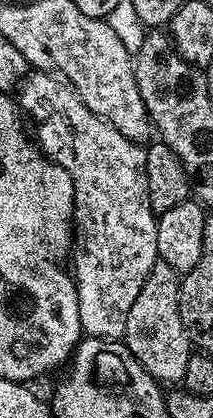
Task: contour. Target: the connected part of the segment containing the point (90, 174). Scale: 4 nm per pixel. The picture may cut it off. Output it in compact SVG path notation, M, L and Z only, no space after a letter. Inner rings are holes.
M37 69L32 73L26 74L23 82L20 84L21 99L19 95L19 107L26 116L29 115L34 119L35 131L45 131L45 140L41 143L49 143L49 147L53 147L53 151L57 151L57 156L53 162L58 163L63 169L67 169L67 173L73 179L73 188L75 189L75 197L73 198L73 222L72 226L75 230L71 235L71 274L74 283L77 284L77 296L79 297L79 321L81 322L82 332L86 336L95 339L116 339L120 340L125 334L125 326L127 325L127 313L131 313L131 305L135 305L135 297L139 297L139 289L143 289L143 281L147 281L147 277L151 273L151 269L158 263L157 257L157 215L151 205L151 197L147 189L147 169L145 168L145 147L140 143L128 139L119 133L119 129L115 129L107 121L103 121L95 113L91 113L91 109L87 109L87 105L83 105L83 101L79 97L79 93L75 93L75 89L66 79L62 79L56 73L46 73L44 70Z

